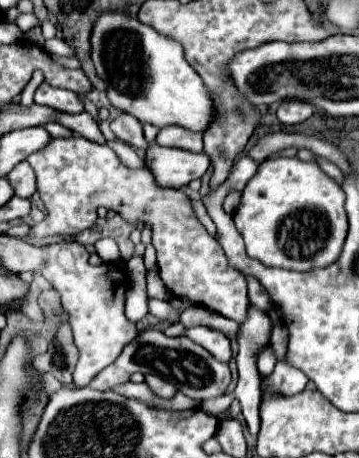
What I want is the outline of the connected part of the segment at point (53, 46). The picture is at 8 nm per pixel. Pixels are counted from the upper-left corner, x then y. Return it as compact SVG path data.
M55 39L55 41L49 41L49 49L45 49L47 53L53 53L53 55L65 55L65 57L73 57L73 49L61 41L61 39Z

